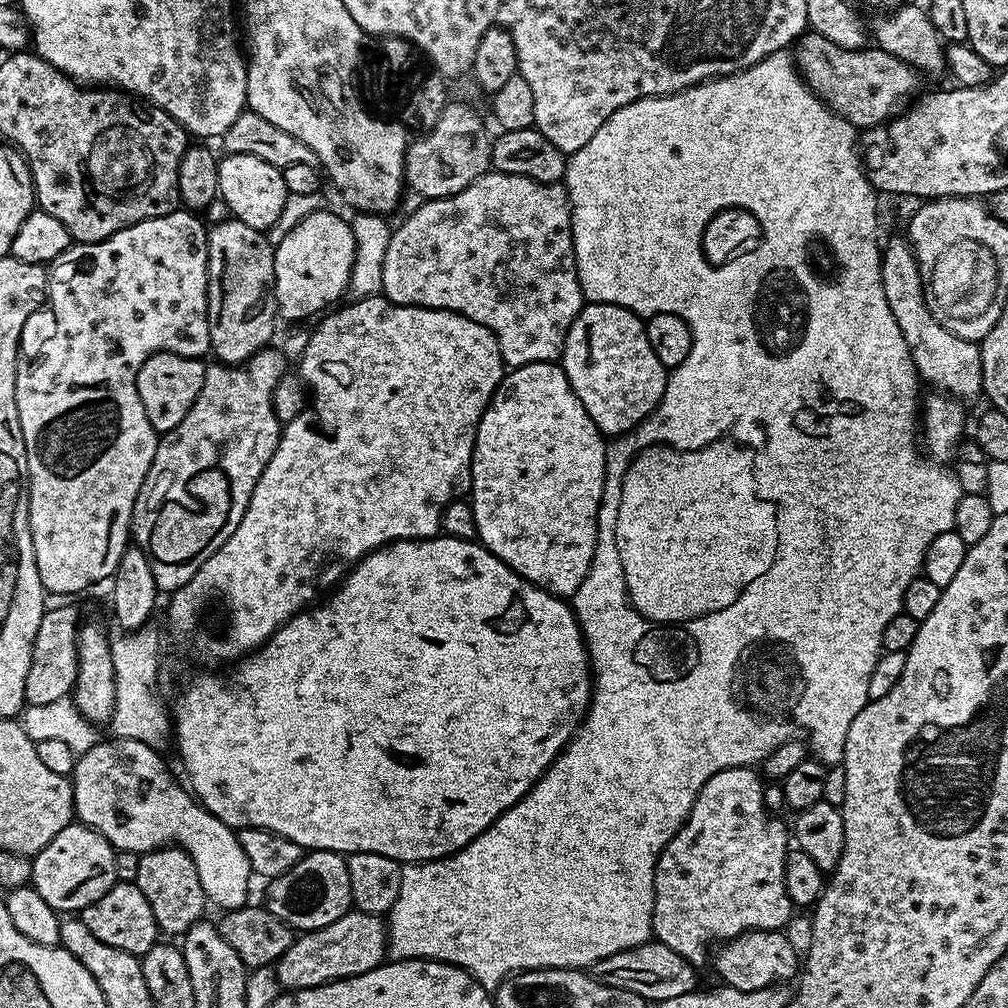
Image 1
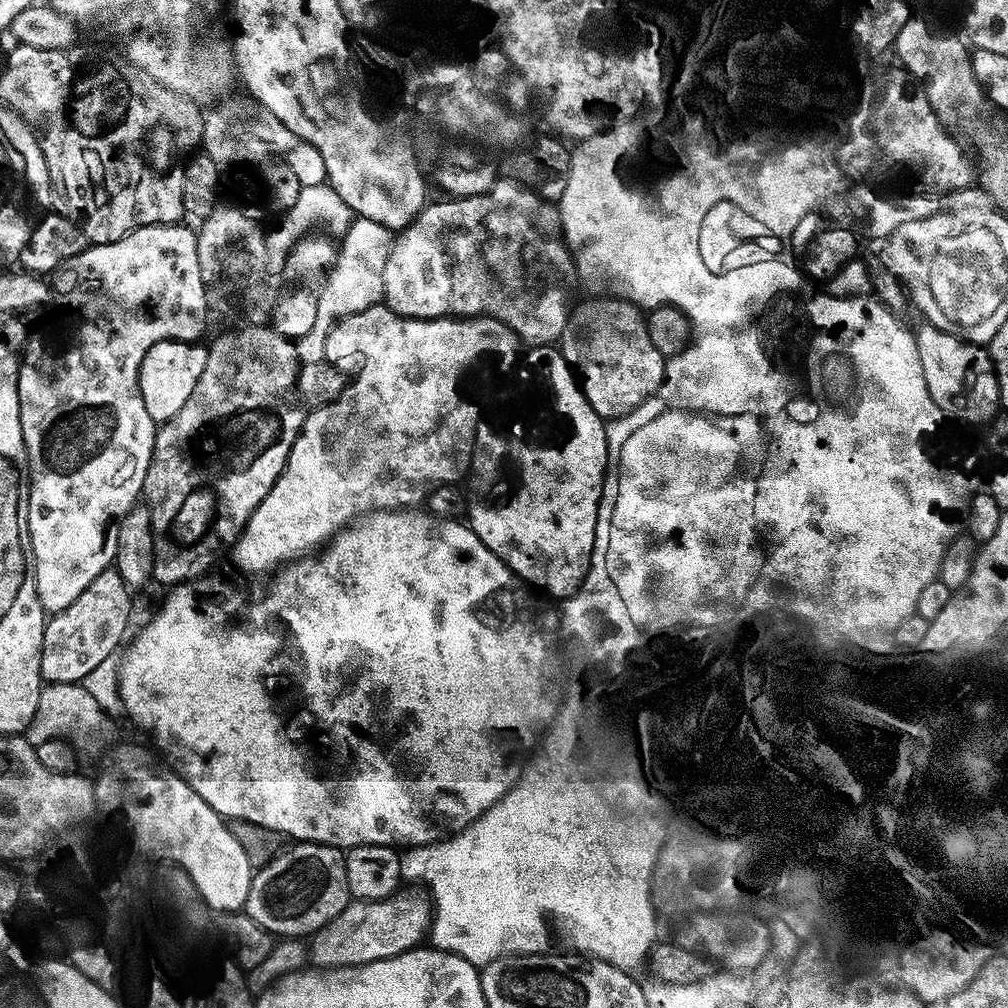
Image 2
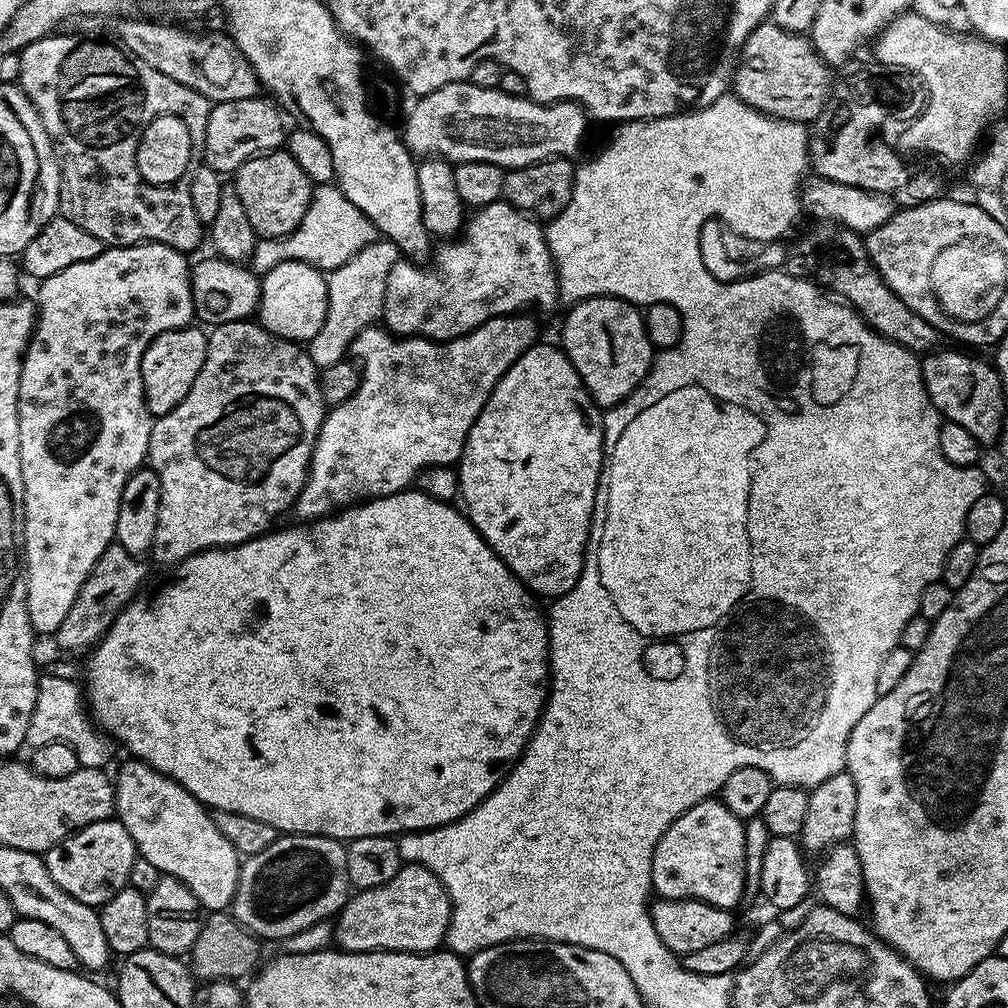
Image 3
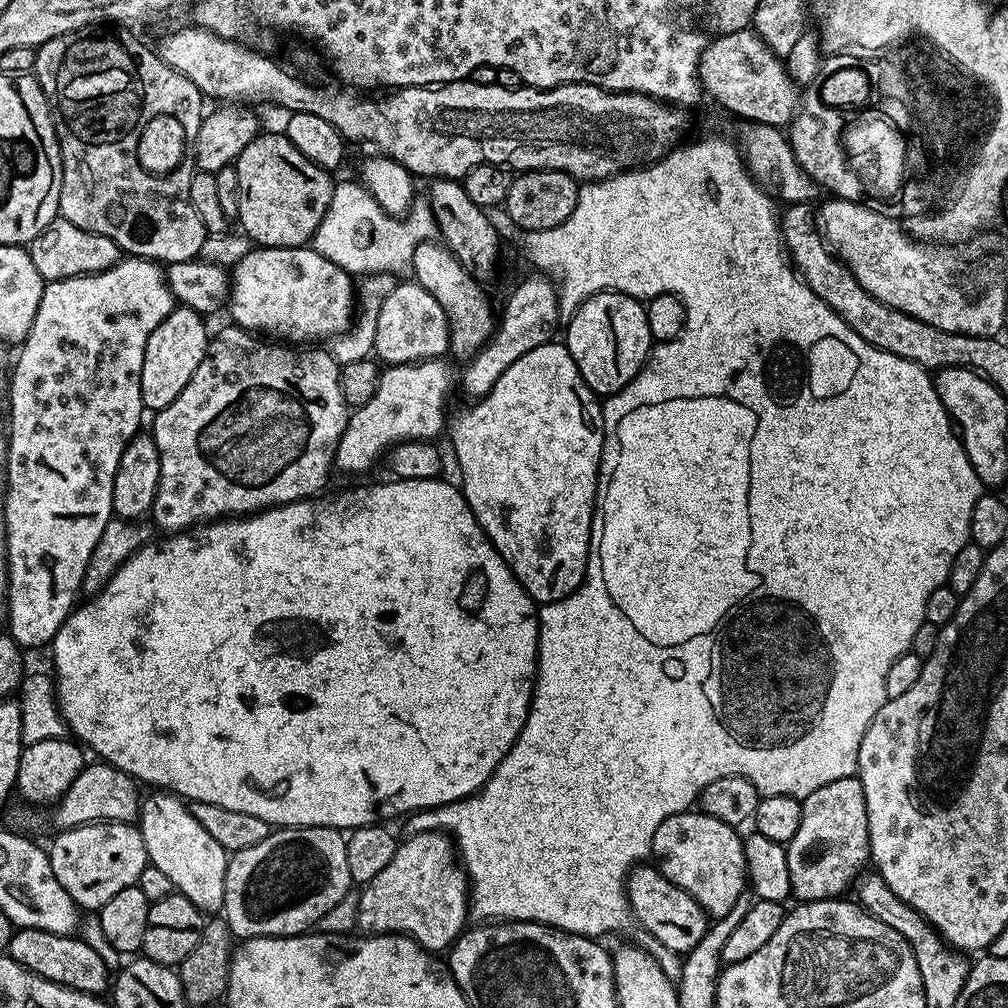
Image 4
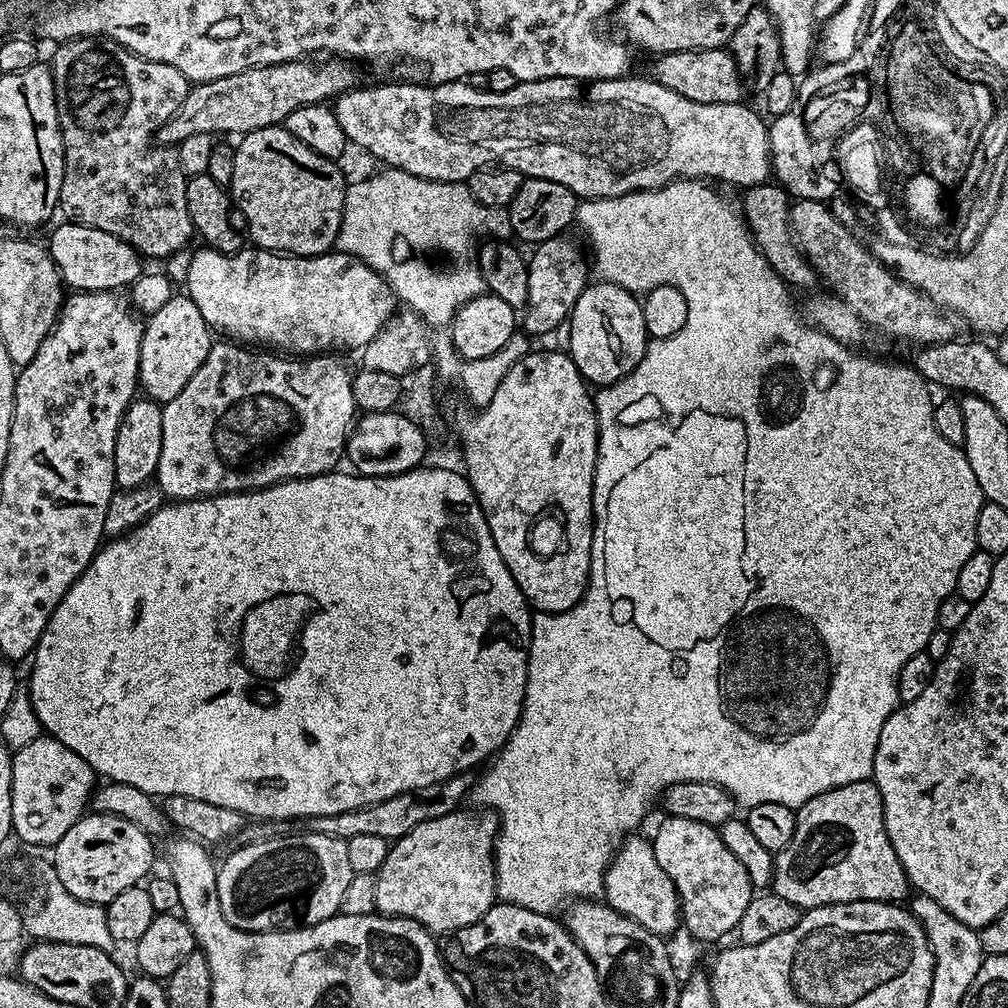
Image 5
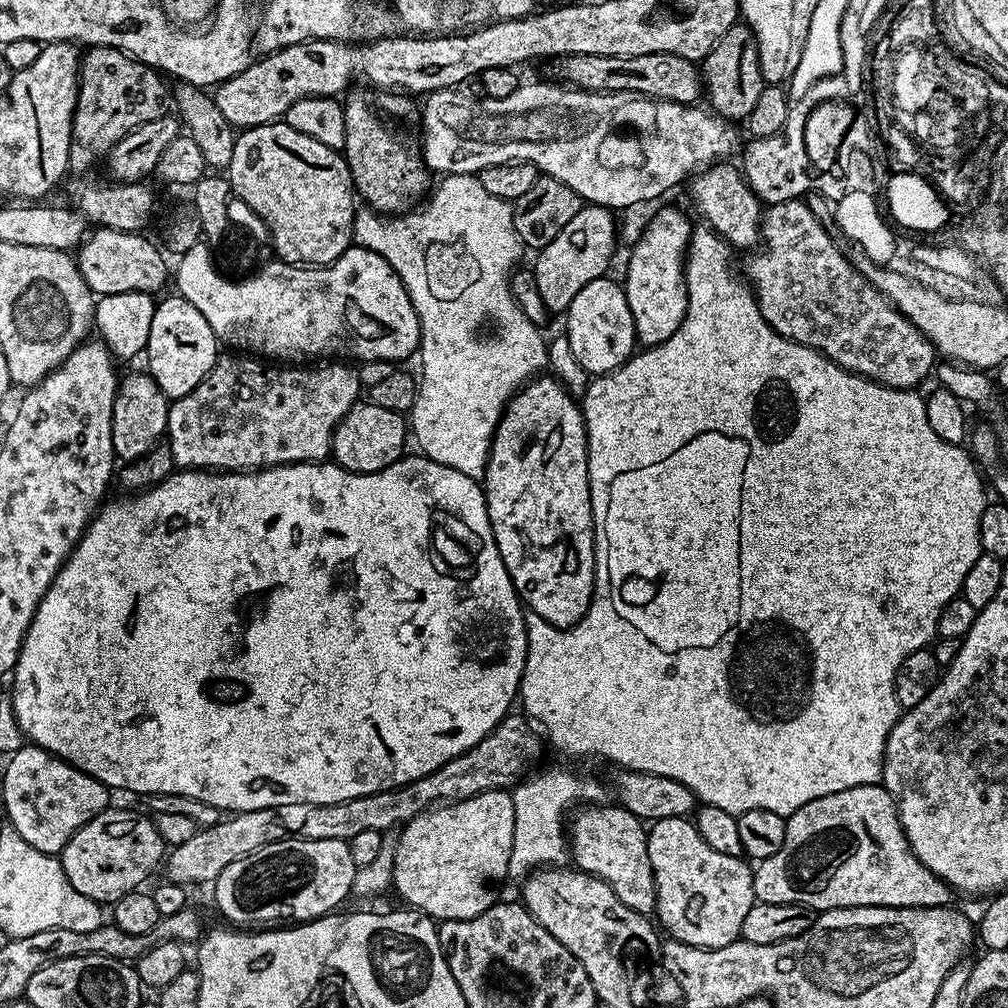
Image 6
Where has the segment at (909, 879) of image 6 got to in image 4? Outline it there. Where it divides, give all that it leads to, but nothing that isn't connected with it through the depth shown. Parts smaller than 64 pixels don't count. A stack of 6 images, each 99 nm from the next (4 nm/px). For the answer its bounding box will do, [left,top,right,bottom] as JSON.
[787,775,872,902]

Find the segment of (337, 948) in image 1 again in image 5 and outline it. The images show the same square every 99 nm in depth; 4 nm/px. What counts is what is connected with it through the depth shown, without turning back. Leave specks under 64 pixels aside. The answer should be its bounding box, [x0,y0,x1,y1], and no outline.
[374,810,500,934]

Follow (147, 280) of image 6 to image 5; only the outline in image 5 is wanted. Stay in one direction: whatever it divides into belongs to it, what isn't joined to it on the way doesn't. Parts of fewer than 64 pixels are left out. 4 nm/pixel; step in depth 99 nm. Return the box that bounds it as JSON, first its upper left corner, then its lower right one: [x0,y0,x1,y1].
[46,222,142,292]

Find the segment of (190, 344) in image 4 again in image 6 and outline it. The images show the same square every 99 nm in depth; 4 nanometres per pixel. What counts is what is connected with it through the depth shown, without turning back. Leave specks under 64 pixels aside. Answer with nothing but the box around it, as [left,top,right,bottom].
[146,294,218,401]

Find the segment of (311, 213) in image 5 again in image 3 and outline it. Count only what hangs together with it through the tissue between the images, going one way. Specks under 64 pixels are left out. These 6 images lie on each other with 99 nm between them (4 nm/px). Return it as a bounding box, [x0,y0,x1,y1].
[234,150,314,238]

